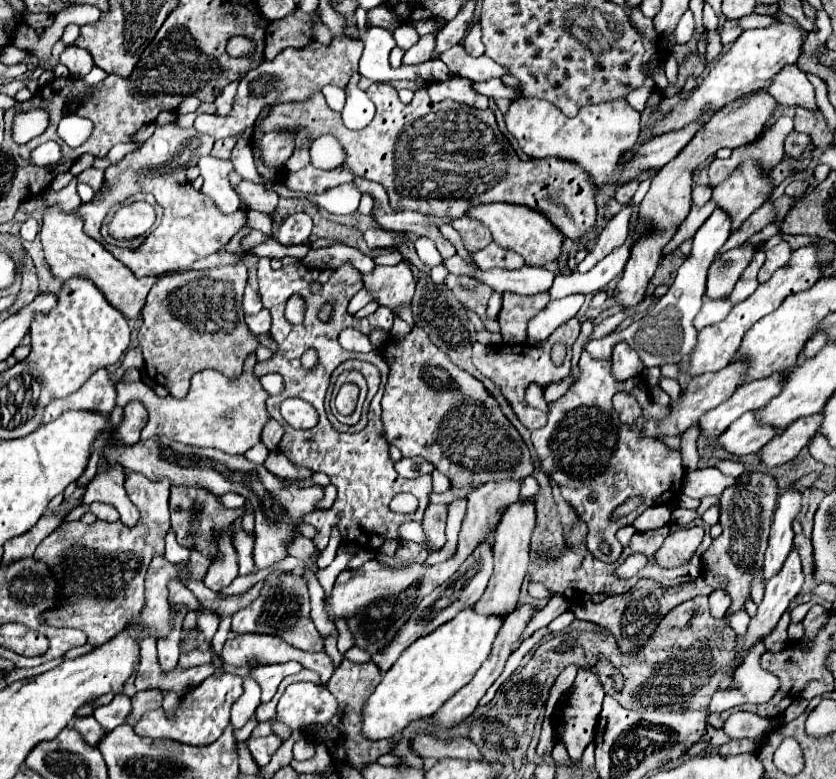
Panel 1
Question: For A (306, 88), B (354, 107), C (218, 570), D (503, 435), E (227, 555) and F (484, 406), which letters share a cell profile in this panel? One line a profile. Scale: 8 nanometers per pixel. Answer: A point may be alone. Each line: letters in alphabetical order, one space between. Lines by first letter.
A
B
C E
D F

